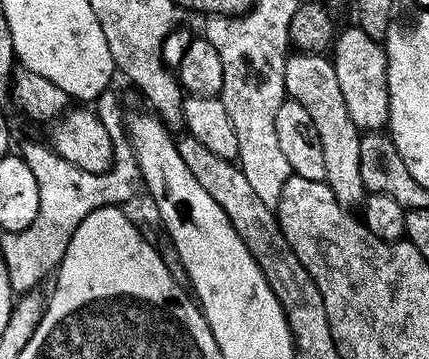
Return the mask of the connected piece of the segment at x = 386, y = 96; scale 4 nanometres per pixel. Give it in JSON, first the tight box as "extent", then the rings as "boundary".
{"extent":[330,26,392,130],"boundary":[[[353,26],[339,33],[334,41],[334,51],[330,59],[338,74],[338,84],[342,86],[342,98],[346,98],[346,108],[350,110],[356,127],[361,130],[380,130],[389,123],[392,110],[392,96],[388,92],[388,54],[383,43],[375,35]]]}

